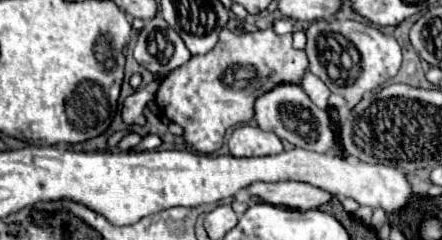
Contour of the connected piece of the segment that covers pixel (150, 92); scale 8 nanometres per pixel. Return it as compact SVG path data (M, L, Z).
M156 75L154 81L148 83L148 87L142 87L138 89L134 95L130 95L126 101L124 101L124 107L122 107L122 119L128 123L128 125L144 125L146 119L144 119L144 107L148 101L154 99L156 95L156 89L160 85L164 77L162 75Z

